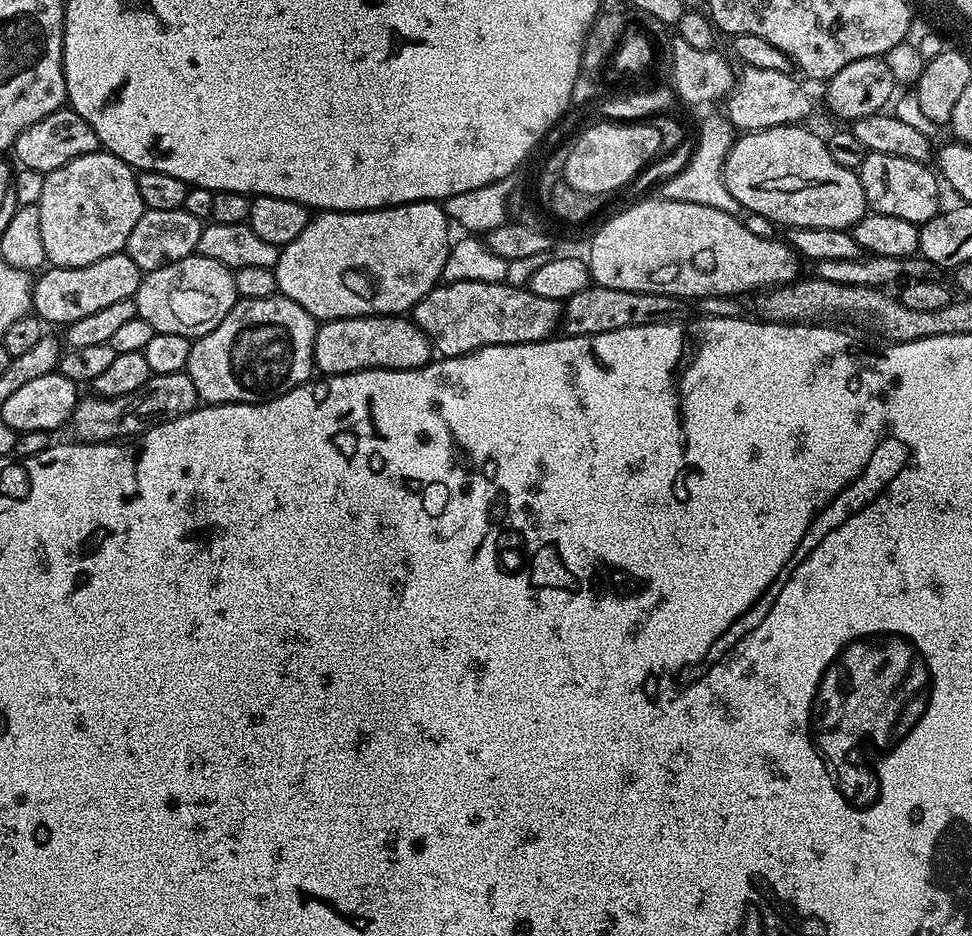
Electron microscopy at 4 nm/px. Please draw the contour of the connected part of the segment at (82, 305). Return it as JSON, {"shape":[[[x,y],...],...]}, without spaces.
{"shape":[[[115,252],[90,266],[48,266],[35,277],[32,286],[32,312],[40,315],[48,324],[67,326],[78,322],[78,318],[86,318],[86,314],[94,314],[105,306],[111,306],[114,302],[133,299],[141,279],[140,267],[124,252]]]}

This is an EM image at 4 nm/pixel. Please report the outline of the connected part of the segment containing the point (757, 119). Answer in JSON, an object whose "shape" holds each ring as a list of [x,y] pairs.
{"shape":[[[761,68],[739,69],[734,87],[726,97],[726,119],[733,129],[744,132],[759,132],[762,128],[776,128],[779,124],[799,125],[812,112],[812,100],[808,92],[788,72],[762,70]]]}

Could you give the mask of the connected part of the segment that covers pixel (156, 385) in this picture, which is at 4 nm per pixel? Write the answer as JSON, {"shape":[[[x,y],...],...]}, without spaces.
{"shape":[[[187,371],[174,374],[151,376],[145,384],[138,386],[131,394],[118,398],[106,398],[95,394],[77,399],[70,429],[81,444],[107,444],[120,442],[125,438],[136,438],[149,432],[155,424],[165,424],[179,416],[190,414],[201,403],[200,395],[194,390]]]}

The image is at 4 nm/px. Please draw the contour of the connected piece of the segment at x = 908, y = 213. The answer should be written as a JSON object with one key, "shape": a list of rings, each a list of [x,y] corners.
{"shape":[[[868,152],[860,163],[858,175],[869,209],[878,214],[890,214],[893,218],[906,218],[906,222],[914,222],[917,226],[934,218],[942,208],[942,184],[937,173],[933,169],[932,173],[928,166],[919,160],[898,158],[894,154]]]}

